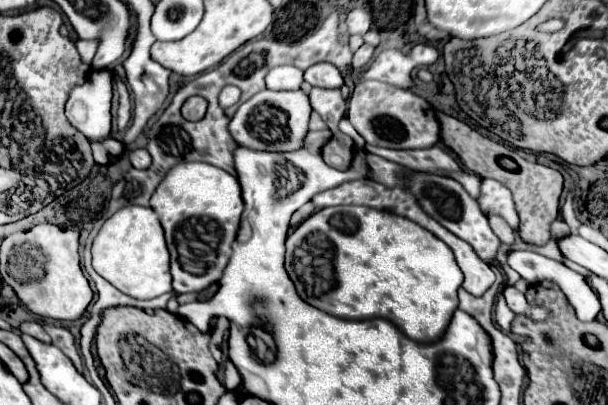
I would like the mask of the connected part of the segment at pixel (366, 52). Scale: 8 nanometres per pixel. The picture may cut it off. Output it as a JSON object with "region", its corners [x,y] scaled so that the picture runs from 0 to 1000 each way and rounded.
{"region":[[[599,106],[599,111],[582,131],[579,165],[582,165],[582,170],[595,170],[595,165],[612,146],[612,136],[615,136],[615,116],[609,116],[609,111]]]}

